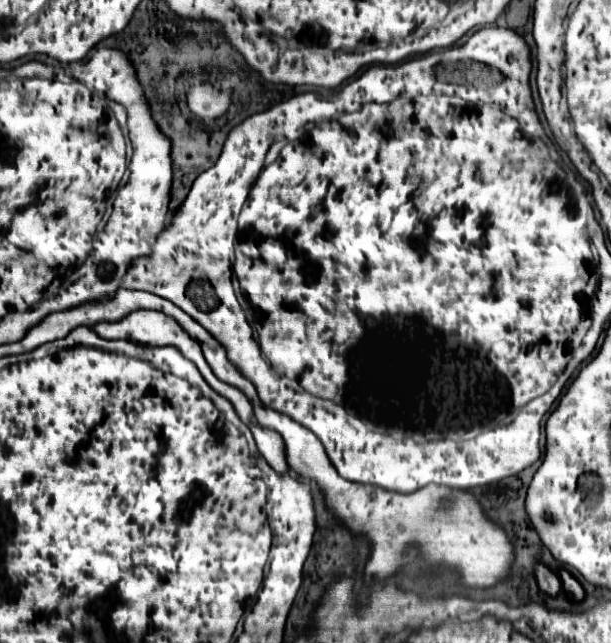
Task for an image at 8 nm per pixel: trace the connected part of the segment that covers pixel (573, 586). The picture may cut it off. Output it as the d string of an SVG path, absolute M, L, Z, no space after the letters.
M560 570L558 576L561 579L563 590L572 596L575 601L582 601L585 598L585 591L582 585L567 571Z

